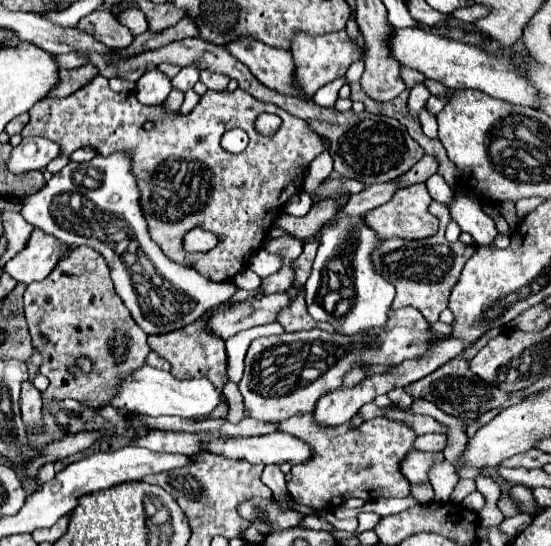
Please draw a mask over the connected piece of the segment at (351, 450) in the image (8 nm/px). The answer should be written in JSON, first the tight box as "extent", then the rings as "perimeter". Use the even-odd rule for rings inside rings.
{"extent":[131,413,417,511],"perimeter":[[[297,413],[281,423],[267,423],[267,421],[253,421],[245,417],[239,423],[223,423],[219,431],[207,433],[177,433],[177,431],[147,431],[139,435],[131,445],[147,447],[151,451],[165,451],[165,453],[181,453],[181,455],[195,455],[203,449],[207,439],[215,437],[257,437],[267,433],[291,433],[299,439],[307,441],[315,451],[315,457],[295,465],[291,469],[291,479],[287,481],[287,491],[291,499],[295,497],[297,503],[329,511],[341,505],[341,499],[361,497],[365,501],[377,497],[407,497],[409,495],[409,481],[399,471],[401,459],[413,451],[413,439],[417,437],[405,423],[391,421],[385,417],[363,421],[359,427],[353,427],[349,421],[345,425],[335,427],[321,427],[313,421],[313,413]]]}

